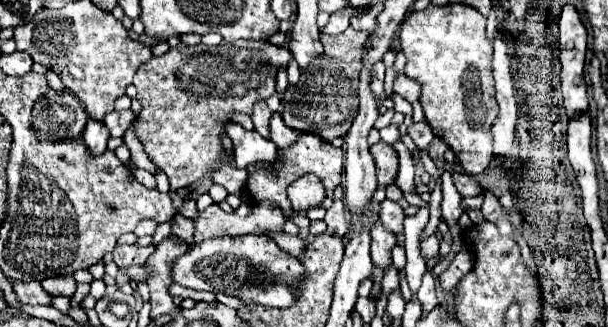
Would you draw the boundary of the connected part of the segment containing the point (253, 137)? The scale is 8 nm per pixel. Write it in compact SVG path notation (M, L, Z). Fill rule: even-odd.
M227 123L225 133L231 137L235 147L235 163L239 169L257 161L275 161L277 147L257 131L247 131L239 123Z

